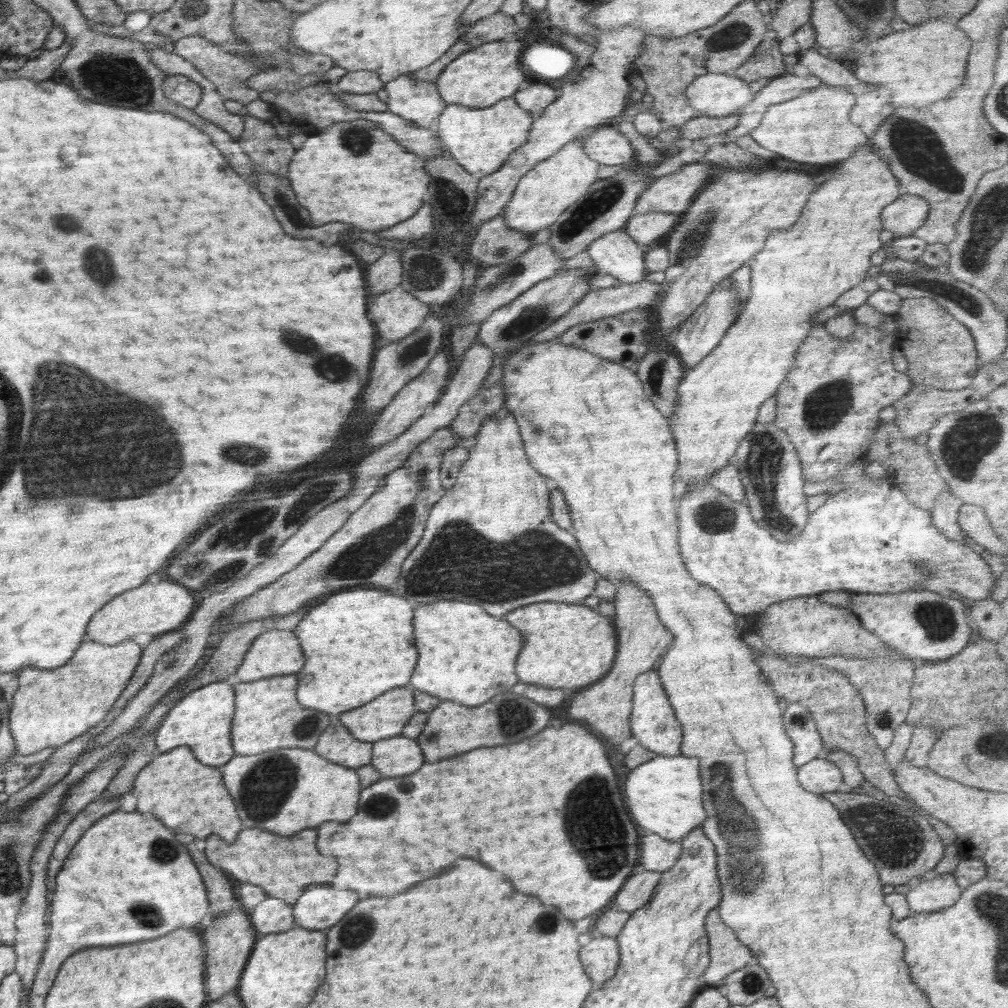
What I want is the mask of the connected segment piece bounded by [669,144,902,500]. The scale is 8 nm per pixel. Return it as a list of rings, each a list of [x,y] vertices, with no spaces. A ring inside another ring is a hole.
[[[860,146],[856,154],[842,164],[834,164],[832,176],[818,186],[818,194],[812,192],[806,206],[790,230],[775,230],[768,235],[764,247],[756,253],[751,270],[750,298],[743,306],[743,311],[728,328],[720,344],[700,360],[684,375],[678,385],[676,407],[669,426],[674,430],[676,450],[678,450],[678,468],[674,484],[678,498],[688,490],[704,490],[710,484],[710,476],[733,461],[740,441],[750,434],[757,423],[758,409],[776,388],[786,379],[792,363],[796,362],[796,352],[814,322],[814,315],[832,306],[842,293],[854,289],[862,283],[872,266],[870,256],[880,250],[882,243],[878,234],[883,230],[881,213],[900,195],[902,188],[899,179],[891,172],[886,159],[880,158],[873,146]]]

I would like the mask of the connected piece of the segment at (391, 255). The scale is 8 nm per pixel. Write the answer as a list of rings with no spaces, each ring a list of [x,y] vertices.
[[[400,250],[384,253],[380,259],[365,267],[368,285],[368,299],[376,297],[384,291],[393,290],[401,284],[403,278],[402,261],[400,261]]]

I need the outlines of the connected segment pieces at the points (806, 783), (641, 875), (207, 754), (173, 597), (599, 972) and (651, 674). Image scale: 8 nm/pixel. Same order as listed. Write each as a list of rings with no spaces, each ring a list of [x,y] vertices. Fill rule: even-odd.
[[[822,755],[802,766],[797,767],[797,779],[802,788],[817,795],[843,789],[843,776],[838,765],[825,760]]]
[[[633,871],[615,895],[613,908],[629,913],[642,908],[655,896],[654,890],[660,878],[661,872],[658,871]]]
[[[229,680],[214,682],[187,694],[179,700],[156,731],[156,748],[159,753],[170,752],[179,746],[192,749],[202,764],[222,767],[234,758],[231,741],[231,724],[234,716],[234,688]]]
[[[168,578],[157,583],[141,584],[138,588],[123,592],[106,603],[102,612],[97,612],[87,628],[88,640],[115,646],[120,642],[133,639],[146,648],[156,636],[180,629],[188,622],[194,610],[194,596],[188,588]]]
[[[594,937],[582,946],[580,961],[594,982],[594,990],[599,989],[616,974],[620,962],[617,937]]]
[[[652,669],[639,674],[633,684],[632,712],[629,720],[632,735],[644,748],[652,750],[656,754],[662,754],[662,756],[681,755],[682,725],[675,717],[674,709],[661,684],[658,671]]]

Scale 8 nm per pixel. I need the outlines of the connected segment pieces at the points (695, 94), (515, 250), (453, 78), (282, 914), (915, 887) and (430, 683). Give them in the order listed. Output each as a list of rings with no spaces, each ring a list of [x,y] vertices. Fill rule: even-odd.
[[[731,72],[698,76],[688,84],[684,94],[698,114],[710,117],[734,114],[750,104],[754,95],[748,83]]]
[[[502,215],[482,223],[470,245],[470,256],[480,266],[494,266],[522,256],[533,245],[532,236],[506,225]]]
[[[492,41],[471,49],[456,57],[436,78],[435,87],[446,104],[460,104],[471,109],[481,109],[496,104],[499,100],[512,97],[518,90],[530,86],[526,74],[518,66],[518,58],[524,52],[522,42]],[[520,70],[520,76],[516,74]]]
[[[267,897],[247,913],[257,934],[278,934],[296,926],[292,905],[275,897]]]
[[[936,873],[930,880],[912,883],[909,891],[905,893],[910,909],[909,916],[951,908],[962,891],[950,873]]]
[[[440,600],[414,610],[414,638],[418,650],[418,664],[416,672],[410,678],[410,688],[428,692],[440,700],[477,707],[488,702],[492,696],[506,692],[518,682],[514,664],[523,648],[522,634],[506,620],[486,614],[482,608],[481,605],[470,601]]]

